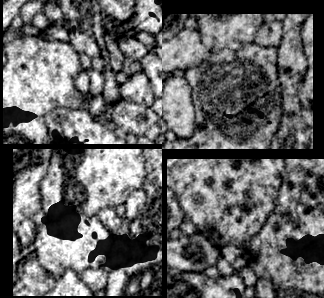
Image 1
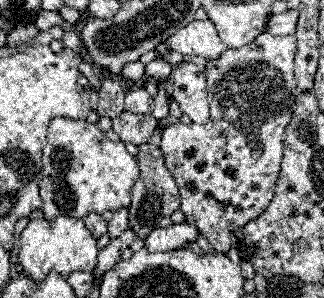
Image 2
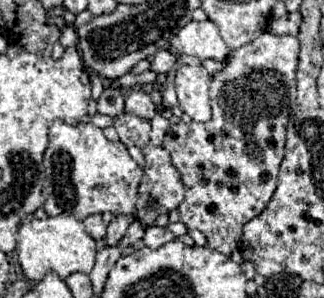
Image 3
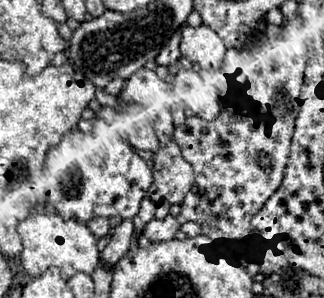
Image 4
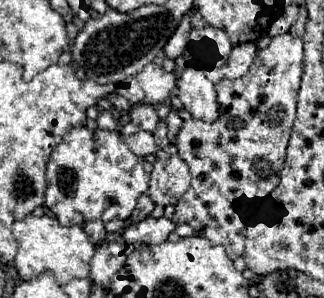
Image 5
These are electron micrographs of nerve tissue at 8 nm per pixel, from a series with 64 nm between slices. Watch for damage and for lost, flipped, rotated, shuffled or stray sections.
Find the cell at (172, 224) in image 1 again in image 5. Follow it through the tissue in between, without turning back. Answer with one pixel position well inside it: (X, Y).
(170, 181)

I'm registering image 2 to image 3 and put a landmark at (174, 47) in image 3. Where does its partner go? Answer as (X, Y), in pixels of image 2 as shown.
(174, 47)

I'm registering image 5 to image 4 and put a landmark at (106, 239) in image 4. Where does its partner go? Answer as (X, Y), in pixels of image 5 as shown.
(102, 242)

